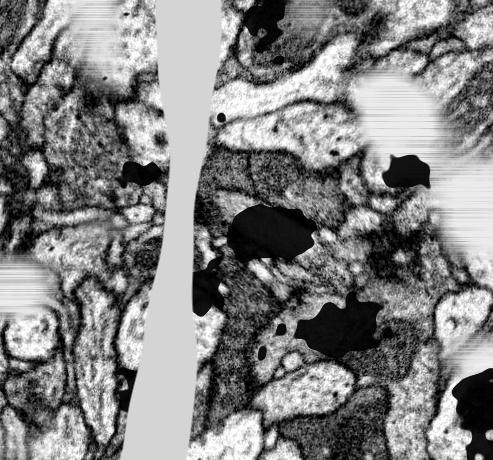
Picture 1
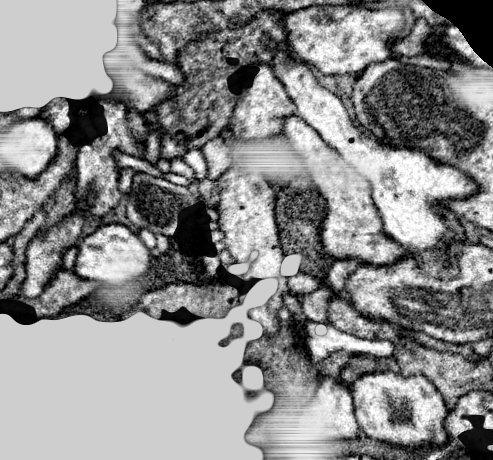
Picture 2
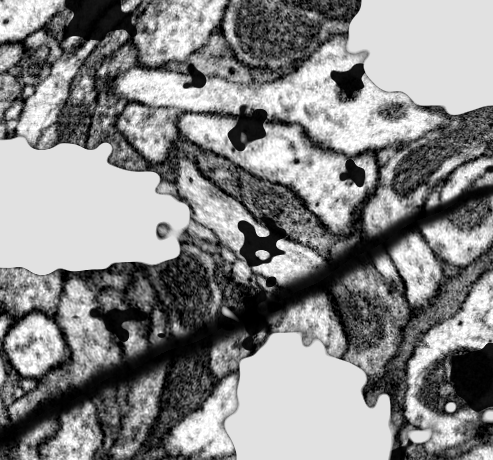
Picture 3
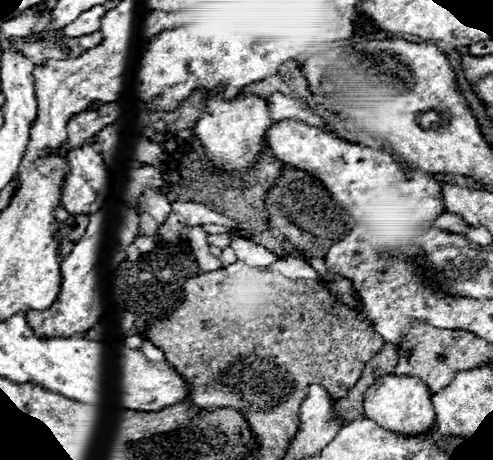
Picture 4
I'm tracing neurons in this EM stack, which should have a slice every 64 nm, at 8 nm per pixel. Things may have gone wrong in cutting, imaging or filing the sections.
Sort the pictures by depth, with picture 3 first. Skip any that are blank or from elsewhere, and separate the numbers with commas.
3, 2, 1, 4

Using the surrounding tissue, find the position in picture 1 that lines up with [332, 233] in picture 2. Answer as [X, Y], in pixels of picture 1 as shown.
[314, 169]

